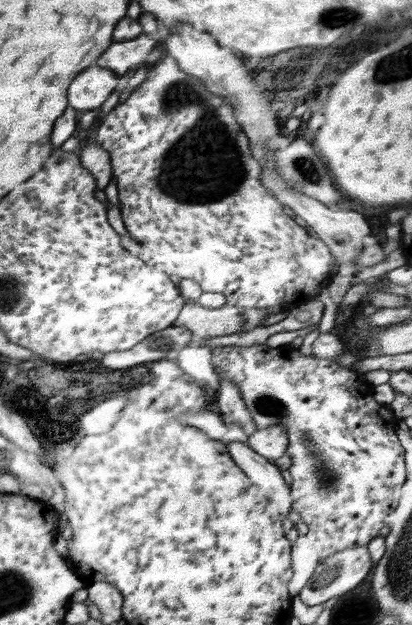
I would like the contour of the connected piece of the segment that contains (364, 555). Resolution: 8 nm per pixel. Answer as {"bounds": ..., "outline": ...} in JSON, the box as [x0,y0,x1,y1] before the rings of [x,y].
{"bounds":[298,546,374,606],"outline":[[[353,546],[339,551],[317,565],[298,597],[307,606],[323,605],[330,598],[357,588],[374,568],[368,547]]]}

